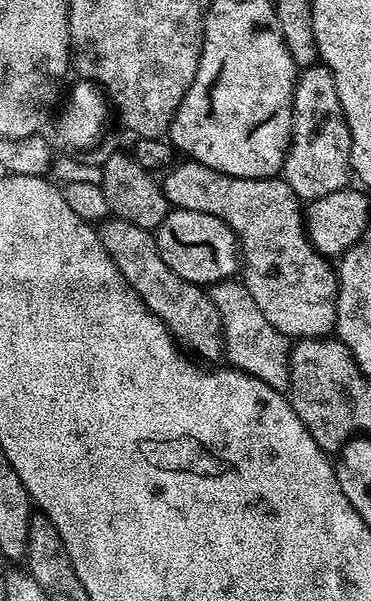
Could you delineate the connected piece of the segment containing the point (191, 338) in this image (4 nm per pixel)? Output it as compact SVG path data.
M112 216L99 223L98 233L106 252L110 252L110 260L114 260L122 276L126 276L126 284L138 292L142 304L146 304L149 312L166 324L172 337L185 351L193 350L197 359L205 358L208 362L225 353L224 329L218 308L214 308L212 303L211 293L195 282L182 280L182 276L178 276L178 272L162 260L153 231L138 228L138 224L130 224L130 220Z

